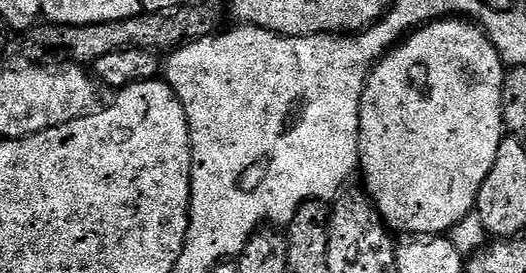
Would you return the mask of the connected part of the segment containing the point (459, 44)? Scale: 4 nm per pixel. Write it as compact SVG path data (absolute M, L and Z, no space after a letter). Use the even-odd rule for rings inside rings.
M444 17L434 20L408 34L398 45L391 48L371 70L371 76L361 97L361 129L359 130L359 167L363 179L367 182L366 194L375 202L375 208L381 213L383 222L392 232L402 233L407 237L439 237L450 232L471 211L476 210L479 201L479 190L497 161L497 149L505 137L501 93L505 64L493 41L474 21L463 17Z

